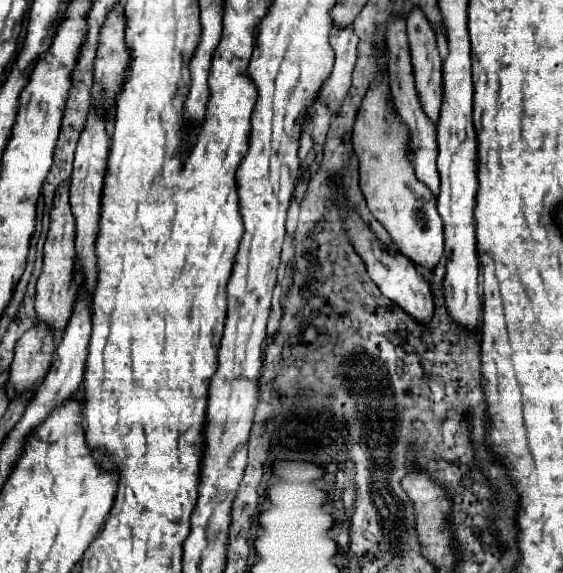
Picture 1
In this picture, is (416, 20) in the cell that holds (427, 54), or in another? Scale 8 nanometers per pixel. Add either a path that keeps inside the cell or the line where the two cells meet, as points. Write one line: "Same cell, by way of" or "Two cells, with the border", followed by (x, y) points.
Same cell, by way of (424, 26)

